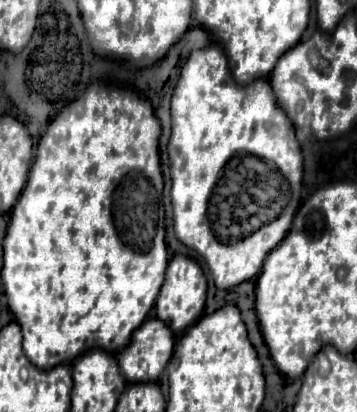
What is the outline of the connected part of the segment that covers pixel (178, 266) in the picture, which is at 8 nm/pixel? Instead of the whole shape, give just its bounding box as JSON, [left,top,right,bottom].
[156,254,206,334]

